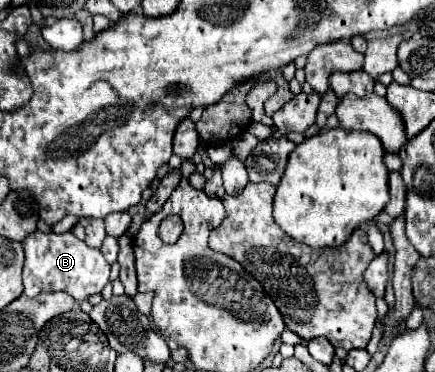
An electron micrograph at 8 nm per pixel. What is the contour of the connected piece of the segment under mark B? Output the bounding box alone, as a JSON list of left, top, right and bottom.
[23,230,109,302]

